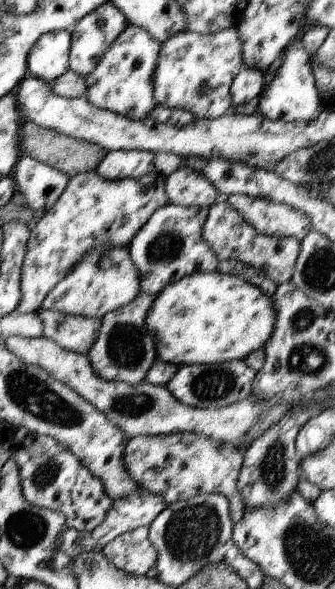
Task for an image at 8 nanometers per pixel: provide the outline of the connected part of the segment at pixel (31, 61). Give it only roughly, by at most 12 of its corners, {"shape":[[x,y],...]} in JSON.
{"shape":[[53,30],[28,57],[27,76],[52,84],[69,69],[71,33]]}

